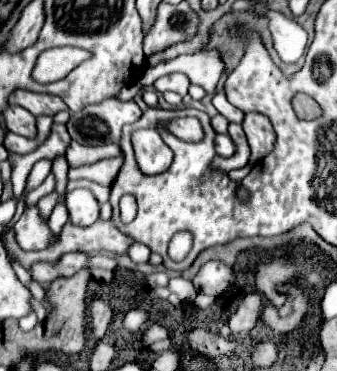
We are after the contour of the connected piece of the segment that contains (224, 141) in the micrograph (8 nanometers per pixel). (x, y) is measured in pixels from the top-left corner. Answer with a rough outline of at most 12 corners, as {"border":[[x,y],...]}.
{"border":[[228,134],[216,136],[216,154],[232,156],[232,140]]}

